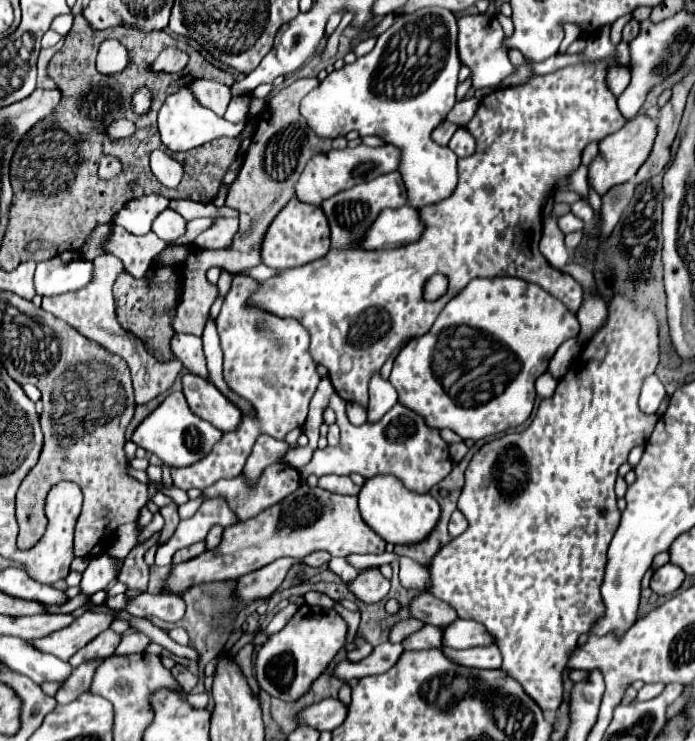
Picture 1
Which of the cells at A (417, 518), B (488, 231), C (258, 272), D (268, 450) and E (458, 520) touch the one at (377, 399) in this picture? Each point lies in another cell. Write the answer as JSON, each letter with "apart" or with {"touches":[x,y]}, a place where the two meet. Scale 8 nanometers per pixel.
{"A":"apart","B":{"touches":[367,388]},"C":"apart","D":"apart","E":"apart"}

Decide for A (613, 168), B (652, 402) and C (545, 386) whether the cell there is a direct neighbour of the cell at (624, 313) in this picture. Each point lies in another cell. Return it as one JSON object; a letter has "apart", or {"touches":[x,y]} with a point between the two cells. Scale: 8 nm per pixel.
{"A":"apart","B":{"touches":[639,396]},"C":{"touches":[553,390]}}

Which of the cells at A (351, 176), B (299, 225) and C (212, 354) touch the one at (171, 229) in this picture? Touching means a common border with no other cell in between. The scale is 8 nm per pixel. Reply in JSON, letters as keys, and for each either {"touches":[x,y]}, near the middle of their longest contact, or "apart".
{"A":"apart","B":"apart","C":"apart"}

